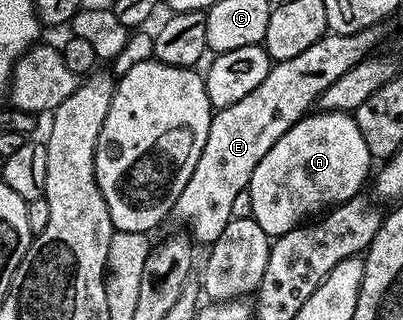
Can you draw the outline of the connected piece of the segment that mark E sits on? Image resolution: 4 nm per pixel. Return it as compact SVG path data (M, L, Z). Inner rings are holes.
M378 24L357 33L329 31L318 39L318 43L310 43L302 55L275 62L270 75L266 75L250 95L213 112L206 147L202 147L202 155L198 155L198 163L194 163L194 175L190 175L190 183L182 187L182 195L178 195L171 211L171 216L177 217L197 242L211 243L226 231L226 223L232 221L234 199L247 189L254 167L262 163L262 155L266 155L294 123L308 116L330 83L346 75L350 67L375 50L372 48L383 39L384 28L383 24Z

